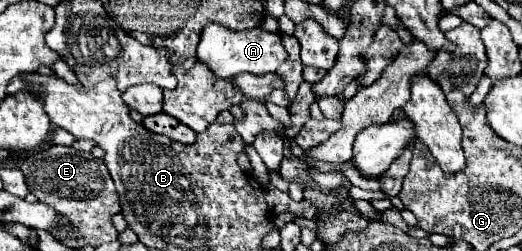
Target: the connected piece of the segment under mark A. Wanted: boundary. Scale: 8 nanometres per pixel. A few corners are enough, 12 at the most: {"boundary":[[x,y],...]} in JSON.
{"boundary":[[209,22],[197,60],[217,78],[275,72],[287,52],[261,28]]}

